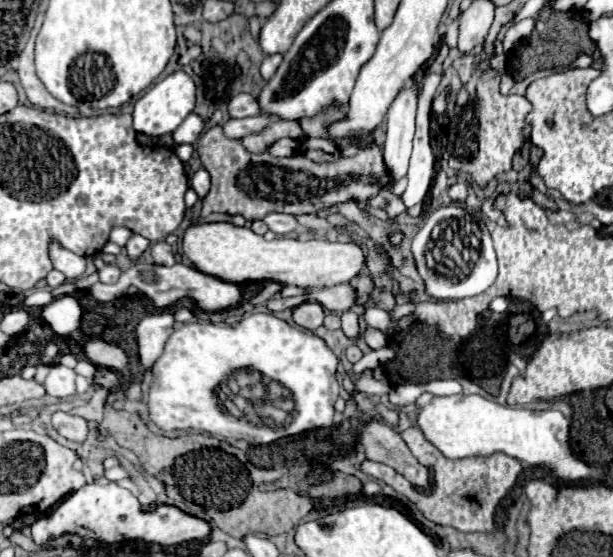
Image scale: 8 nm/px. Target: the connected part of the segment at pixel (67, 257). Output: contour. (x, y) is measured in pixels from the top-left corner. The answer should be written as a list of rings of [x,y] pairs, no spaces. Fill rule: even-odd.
[[[51,244],[51,262],[53,262],[53,268],[63,272],[69,280],[77,280],[85,274],[85,258],[79,256],[79,254],[73,254],[65,248],[61,248],[59,244]]]

